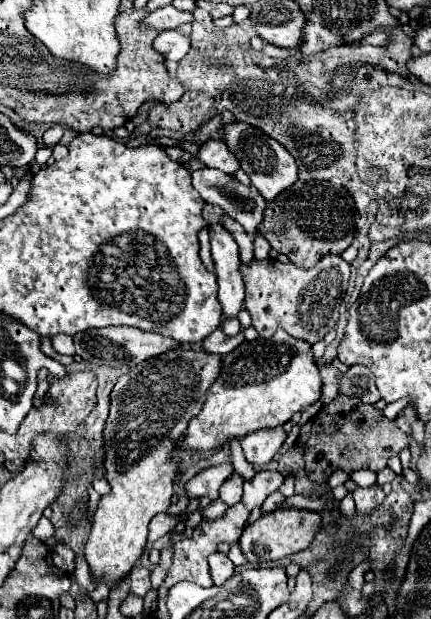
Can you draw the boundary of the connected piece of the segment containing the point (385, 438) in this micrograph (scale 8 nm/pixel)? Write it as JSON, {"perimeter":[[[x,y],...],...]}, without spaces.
{"perimeter":[[[337,395],[319,415],[311,421],[311,435],[305,441],[305,475],[313,483],[325,483],[337,469],[343,469],[347,475],[359,469],[381,471],[387,467],[387,461],[399,455],[409,447],[409,435],[395,427],[395,421],[389,421],[383,411],[373,405],[365,405],[355,397]]]}

